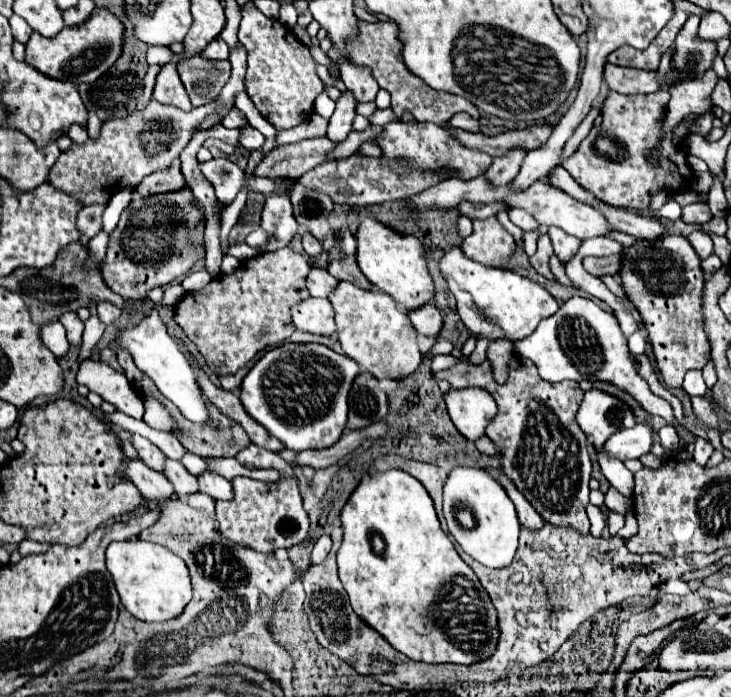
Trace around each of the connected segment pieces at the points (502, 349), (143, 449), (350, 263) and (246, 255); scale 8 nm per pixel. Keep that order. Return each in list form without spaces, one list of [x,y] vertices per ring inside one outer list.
[[[490,341],[488,345],[488,359],[492,363],[492,369],[494,369],[494,379],[500,383],[506,381],[506,375],[508,375],[508,359],[512,357],[514,353],[514,345],[512,341]]]
[[[132,433],[132,445],[134,445],[134,449],[138,451],[138,457],[150,467],[150,469],[154,469],[154,471],[162,471],[162,467],[164,467],[164,453],[160,451],[160,455],[158,455],[158,447],[154,445],[154,443],[150,443],[148,439],[144,439],[144,437],[140,437],[140,435],[136,435],[136,433]]]
[[[342,257],[342,259],[334,259],[330,261],[328,265],[328,271],[336,277],[336,279],[344,279],[344,281],[350,281],[362,289],[370,289],[370,281],[366,281],[364,273],[358,269],[358,263],[356,263],[356,257]]]
[[[248,243],[232,245],[232,247],[228,249],[228,255],[234,255],[234,257],[238,257],[240,261],[246,261],[246,259],[250,259],[250,257],[256,257],[256,255],[260,255],[260,253],[262,253],[262,249],[260,249],[260,247],[250,247]]]

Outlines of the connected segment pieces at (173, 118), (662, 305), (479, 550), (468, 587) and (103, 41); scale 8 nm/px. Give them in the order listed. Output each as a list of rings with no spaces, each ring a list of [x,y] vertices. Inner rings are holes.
[[[232,49],[228,61],[232,63],[230,81],[222,89],[218,99],[214,99],[210,105],[194,107],[192,111],[182,111],[172,105],[162,105],[158,101],[154,103],[150,99],[150,103],[142,111],[134,109],[130,117],[104,121],[96,139],[90,137],[82,145],[72,143],[70,149],[64,151],[50,169],[48,181],[56,189],[62,189],[66,195],[74,197],[80,205],[106,205],[110,197],[116,193],[116,189],[120,189],[122,177],[128,175],[128,185],[136,187],[144,175],[170,167],[172,161],[180,157],[184,147],[194,137],[196,127],[212,113],[220,113],[224,117],[234,107],[236,95],[246,91],[246,49]]]
[[[664,235],[646,243],[636,239],[634,247],[622,249],[620,257],[622,269],[618,277],[622,289],[642,315],[660,375],[668,387],[682,387],[684,373],[688,369],[702,369],[710,355],[710,343],[702,329],[704,275],[700,257],[682,235]]]
[[[454,467],[444,483],[444,517],[448,523],[450,533],[454,539],[460,543],[460,547],[480,561],[486,567],[498,569],[506,567],[512,563],[516,547],[518,547],[518,533],[520,533],[520,521],[516,517],[514,503],[506,495],[504,487],[484,469],[474,469],[474,467]],[[462,503],[464,507],[472,509],[476,525],[472,529],[462,527],[454,515],[452,515],[452,505]]]
[[[386,469],[386,471],[366,473],[360,479],[360,483],[356,485],[356,489],[352,491],[350,499],[346,501],[346,505],[344,505],[342,513],[340,513],[340,521],[342,521],[342,529],[344,529],[344,541],[342,541],[340,549],[338,549],[338,575],[340,575],[340,581],[342,581],[348,597],[350,597],[350,605],[354,605],[354,611],[358,613],[358,617],[362,617],[372,629],[376,629],[396,651],[404,653],[406,657],[410,657],[414,661],[462,663],[462,665],[470,665],[470,663],[482,661],[482,659],[492,655],[492,651],[496,649],[496,641],[498,641],[496,609],[494,609],[488,593],[480,585],[478,577],[474,575],[474,571],[460,559],[460,555],[454,549],[454,543],[442,531],[440,521],[438,521],[436,511],[434,511],[434,503],[432,503],[428,491],[424,489],[424,485],[418,479],[414,479],[410,473],[406,473],[402,469]]]
[[[96,9],[86,25],[74,25],[74,29],[64,27],[54,37],[42,37],[40,33],[32,33],[30,41],[26,43],[26,63],[48,77],[70,81],[72,85],[94,83],[102,73],[106,73],[106,69],[116,63],[122,53],[122,41],[122,21],[110,9]]]

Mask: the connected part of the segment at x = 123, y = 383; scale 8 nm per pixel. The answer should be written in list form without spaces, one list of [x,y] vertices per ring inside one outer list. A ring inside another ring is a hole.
[[[106,363],[104,365],[82,365],[78,369],[76,381],[78,385],[86,385],[90,391],[98,393],[104,401],[110,401],[118,411],[134,419],[142,419],[144,403],[120,371],[108,367]]]

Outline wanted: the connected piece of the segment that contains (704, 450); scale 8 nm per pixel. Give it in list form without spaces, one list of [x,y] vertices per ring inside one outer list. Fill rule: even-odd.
[[[696,437],[696,441],[694,441],[694,461],[696,463],[706,465],[708,457],[712,455],[712,451],[714,451],[714,447],[712,447],[710,441],[706,441],[704,437]]]

